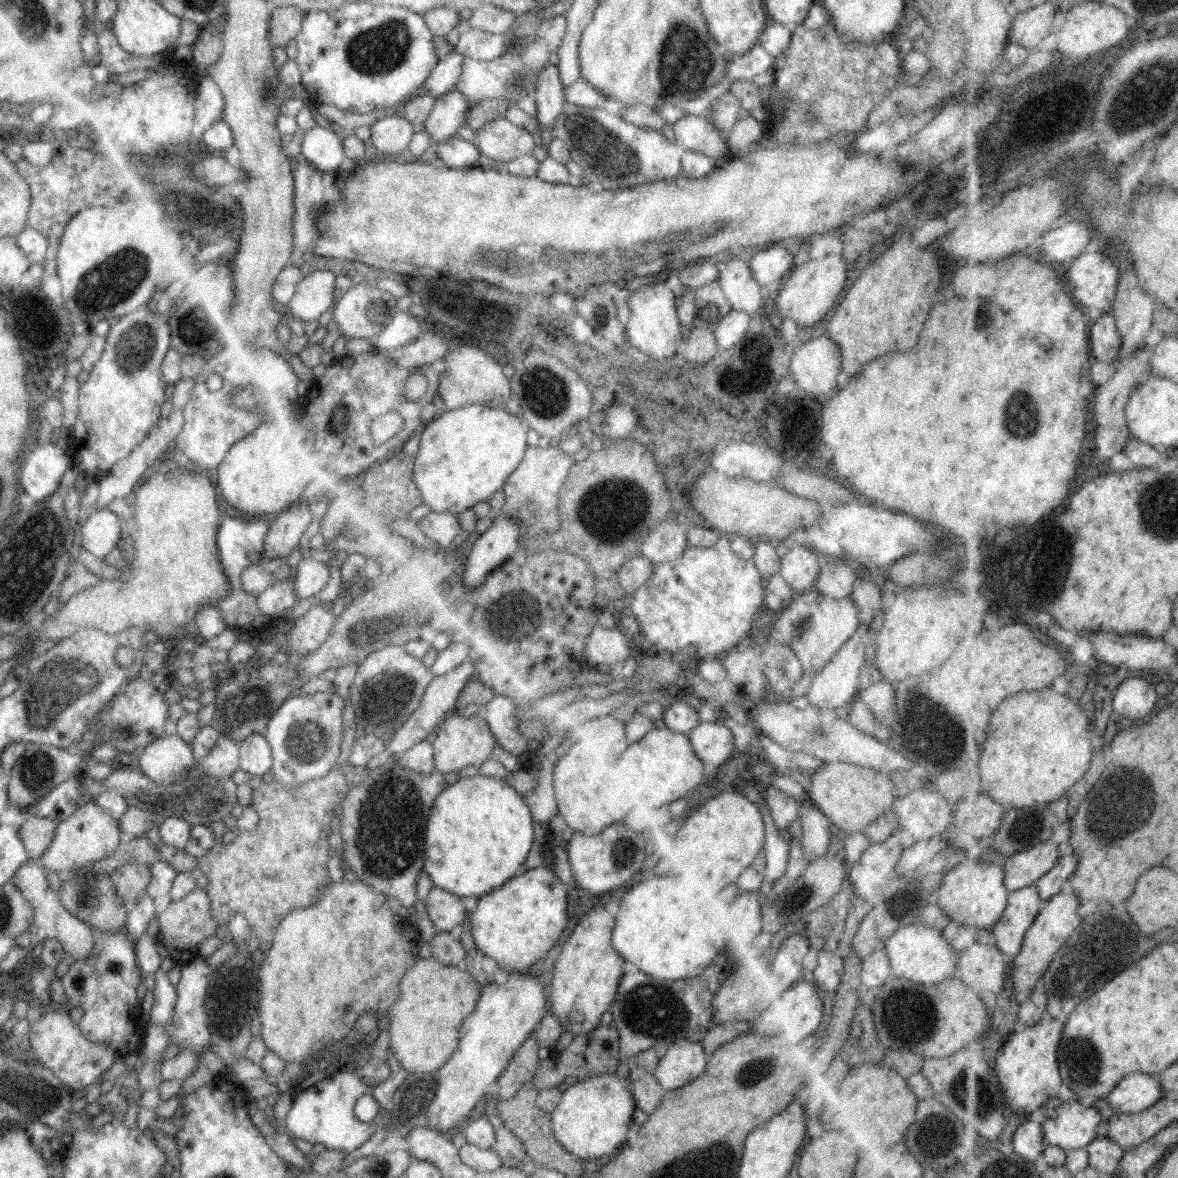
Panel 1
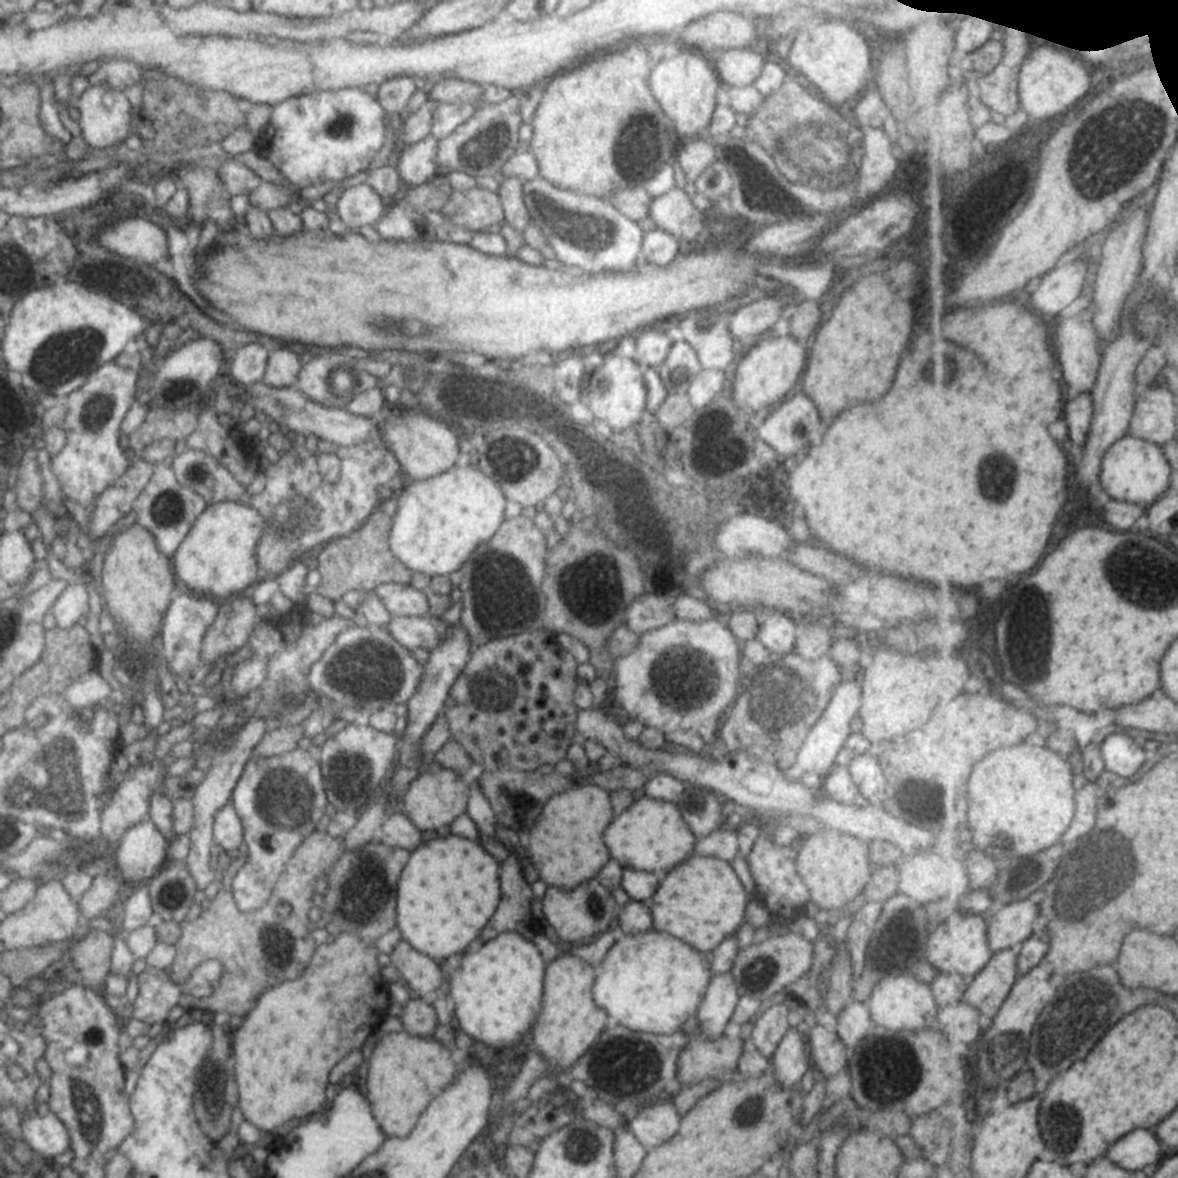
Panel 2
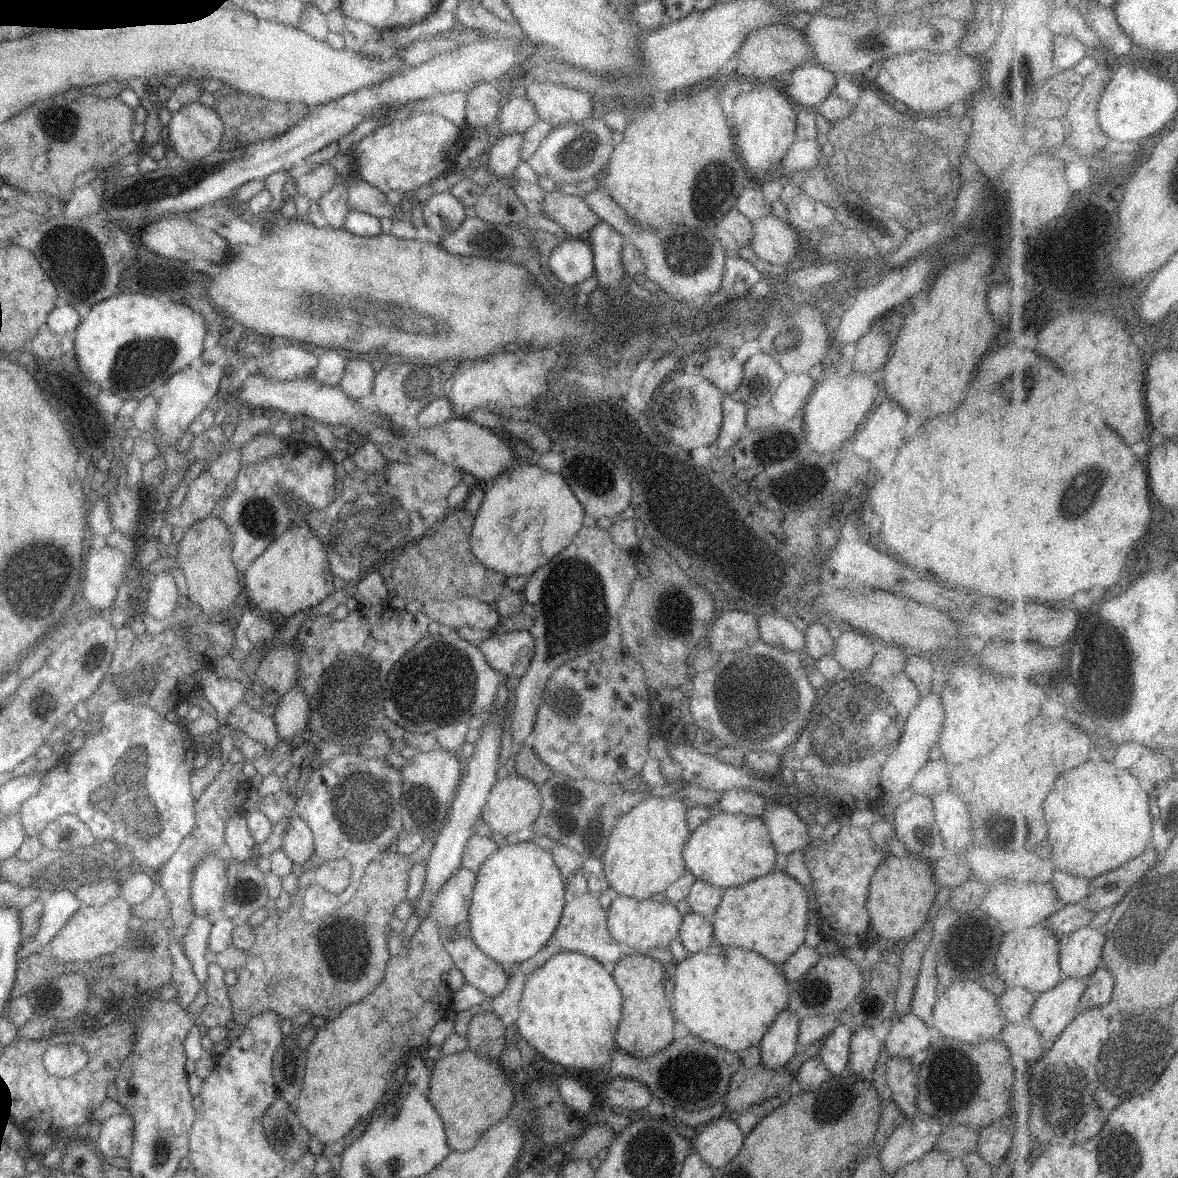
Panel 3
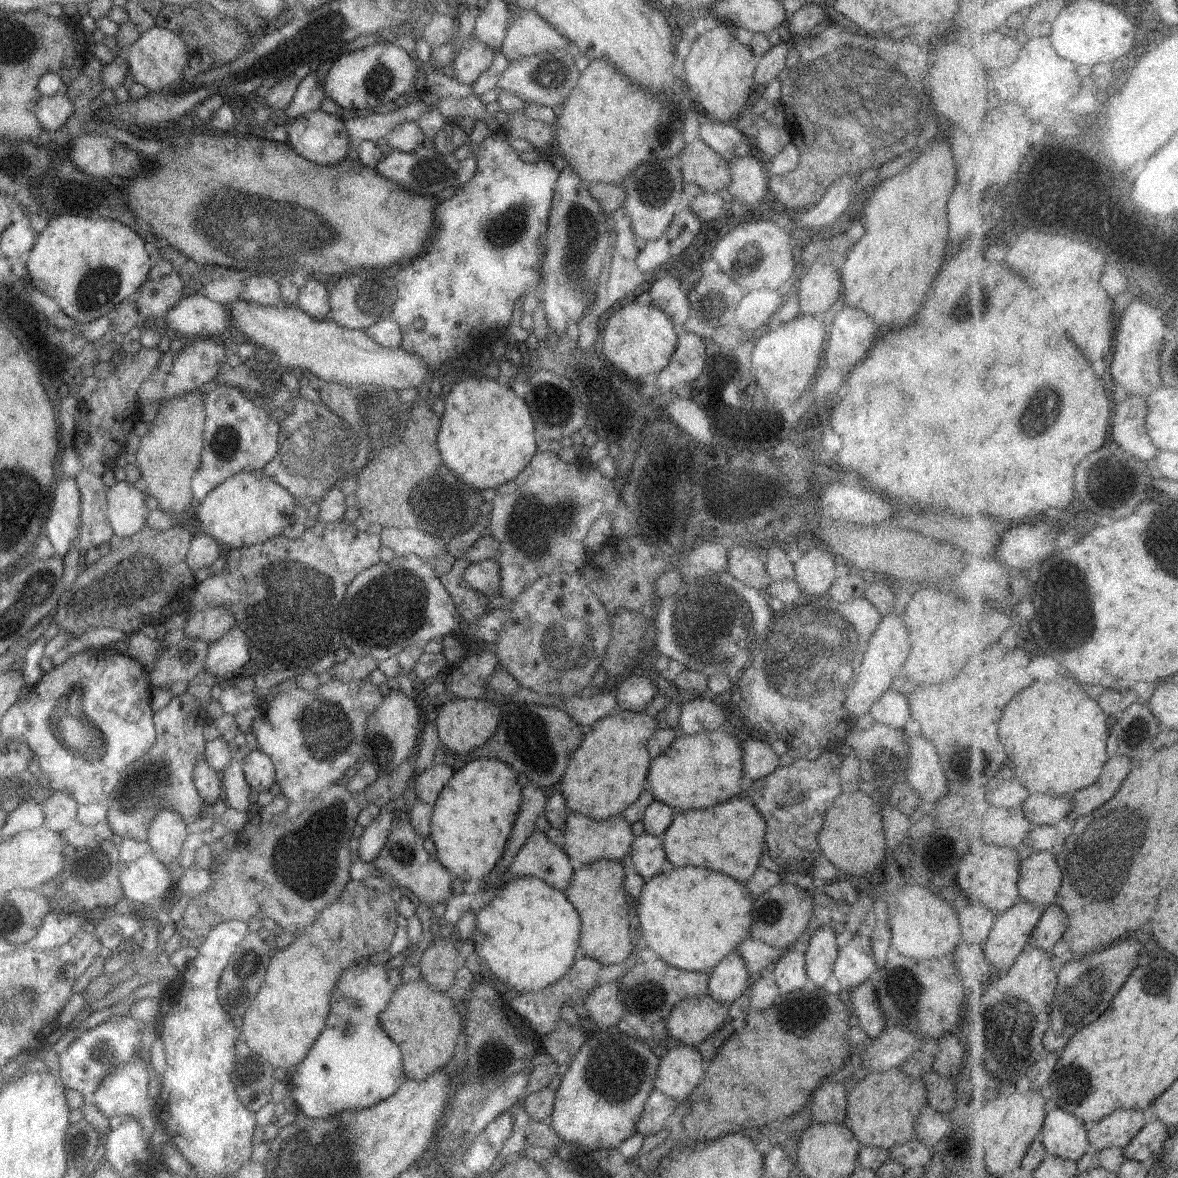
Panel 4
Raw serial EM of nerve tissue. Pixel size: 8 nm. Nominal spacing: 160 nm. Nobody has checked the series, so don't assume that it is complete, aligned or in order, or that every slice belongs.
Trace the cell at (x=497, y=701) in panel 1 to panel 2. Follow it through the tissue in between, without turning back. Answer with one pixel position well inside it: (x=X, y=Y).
(x=477, y=808)

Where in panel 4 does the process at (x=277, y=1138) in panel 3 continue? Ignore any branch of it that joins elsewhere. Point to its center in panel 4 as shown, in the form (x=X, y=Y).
(x=252, y=1079)

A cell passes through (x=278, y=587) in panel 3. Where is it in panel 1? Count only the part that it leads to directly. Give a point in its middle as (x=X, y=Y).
(x=264, y=473)

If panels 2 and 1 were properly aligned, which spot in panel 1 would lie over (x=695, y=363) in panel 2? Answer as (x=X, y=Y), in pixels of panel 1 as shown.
(x=728, y=296)

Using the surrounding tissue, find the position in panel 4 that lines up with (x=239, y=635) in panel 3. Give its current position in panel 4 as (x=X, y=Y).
(x=196, y=556)

